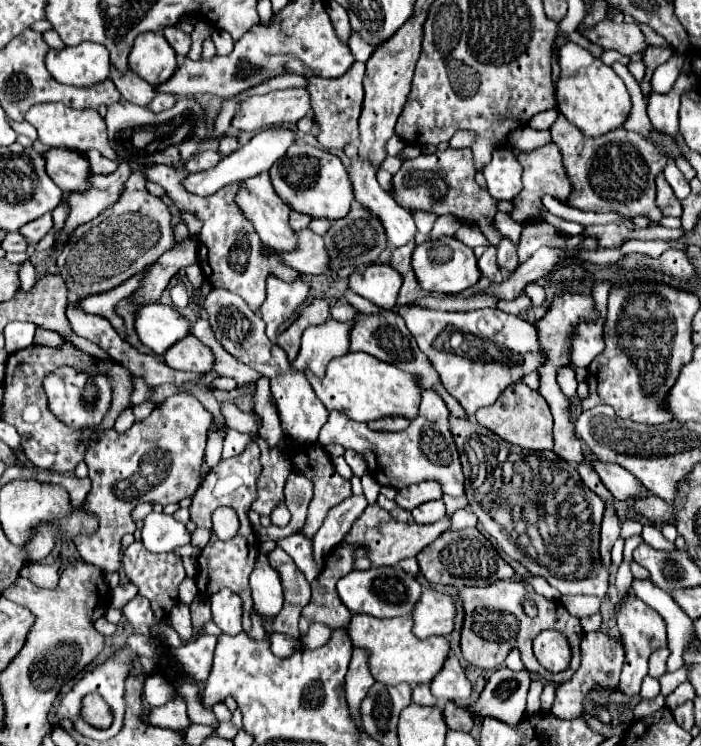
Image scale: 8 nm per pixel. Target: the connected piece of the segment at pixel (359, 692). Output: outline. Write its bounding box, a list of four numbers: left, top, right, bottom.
[345,647,375,729]

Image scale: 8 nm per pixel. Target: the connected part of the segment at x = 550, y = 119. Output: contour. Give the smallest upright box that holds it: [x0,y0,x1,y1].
[528,109,558,131]

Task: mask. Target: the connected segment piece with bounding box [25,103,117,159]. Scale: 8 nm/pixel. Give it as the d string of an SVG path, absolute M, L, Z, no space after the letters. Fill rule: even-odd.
M41 103L37 107L31 107L25 113L25 119L37 129L39 141L49 147L67 147L67 149L75 149L81 153L85 153L89 149L97 149L105 157L117 159L117 155L113 155L113 149L109 147L103 117L95 109L81 111L81 109L69 109L63 103Z

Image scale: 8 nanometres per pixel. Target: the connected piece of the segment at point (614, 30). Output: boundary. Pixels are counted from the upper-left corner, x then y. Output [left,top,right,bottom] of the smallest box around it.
[579,19,647,55]

